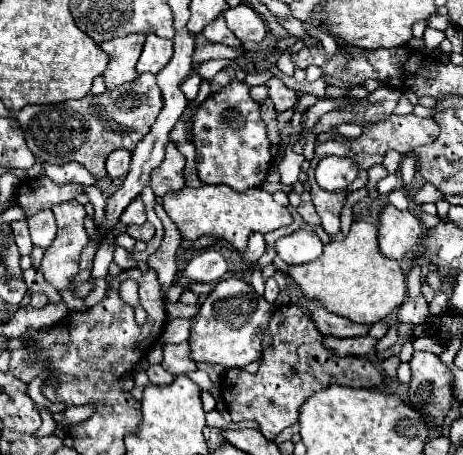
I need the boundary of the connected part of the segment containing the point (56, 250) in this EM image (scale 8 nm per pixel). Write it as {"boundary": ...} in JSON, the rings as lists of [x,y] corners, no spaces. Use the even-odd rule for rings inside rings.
{"boundary":[[[69,200],[69,202],[61,202],[57,206],[51,208],[53,214],[55,214],[55,220],[57,220],[57,226],[59,226],[59,232],[55,236],[55,240],[51,242],[51,246],[45,250],[45,256],[41,260],[41,272],[45,274],[45,280],[51,282],[57,290],[67,290],[73,276],[79,272],[79,254],[81,254],[81,248],[85,248],[85,244],[89,242],[89,236],[85,232],[85,218],[87,218],[87,212],[85,208],[77,202],[77,200]]]}

